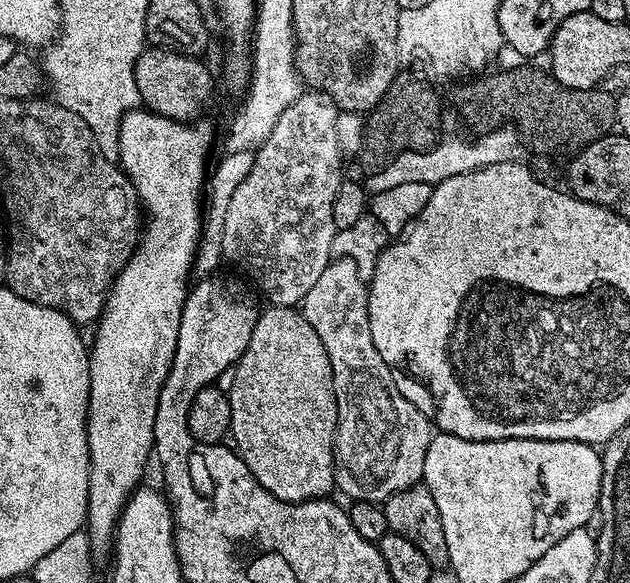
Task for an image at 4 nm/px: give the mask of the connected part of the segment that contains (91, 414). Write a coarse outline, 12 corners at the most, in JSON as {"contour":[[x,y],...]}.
{"contour":[[129,111],[147,218],[89,353],[89,518],[110,554],[154,454],[213,127]]}

